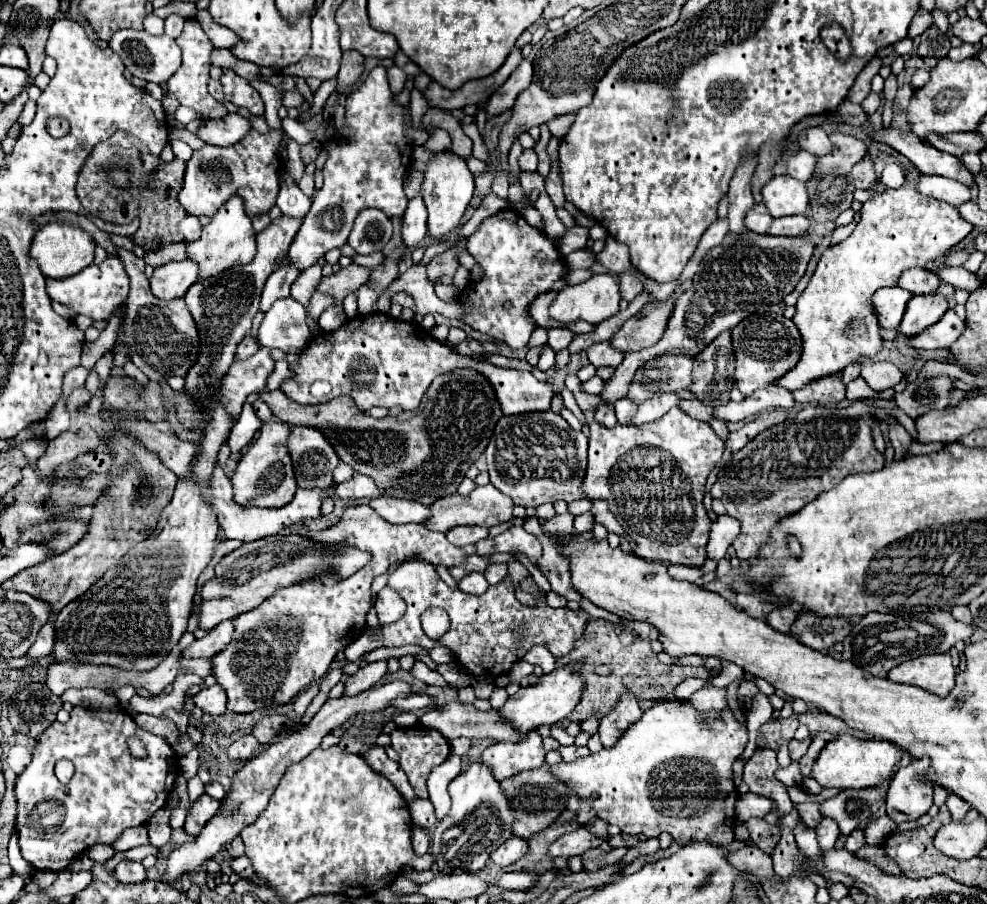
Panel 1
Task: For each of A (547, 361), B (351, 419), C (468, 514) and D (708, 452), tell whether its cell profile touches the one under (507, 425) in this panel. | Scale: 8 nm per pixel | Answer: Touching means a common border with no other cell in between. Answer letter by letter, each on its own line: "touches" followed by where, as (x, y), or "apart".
A: apart
B: touches (492, 433)
C: touches (502, 492)
D: touches (585, 469)

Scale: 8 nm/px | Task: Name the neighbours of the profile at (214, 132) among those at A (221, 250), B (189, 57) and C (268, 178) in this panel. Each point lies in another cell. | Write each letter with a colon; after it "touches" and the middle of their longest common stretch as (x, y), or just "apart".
A: apart
B: touches (219, 119)
C: touches (228, 145)

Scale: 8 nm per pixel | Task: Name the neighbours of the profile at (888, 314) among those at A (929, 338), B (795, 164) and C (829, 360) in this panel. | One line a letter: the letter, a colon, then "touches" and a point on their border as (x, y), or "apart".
A: apart
B: apart
C: touches (873, 304)

